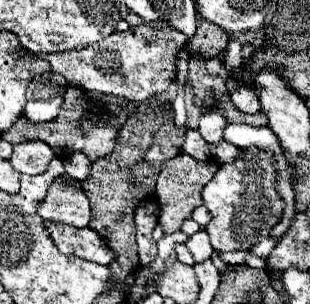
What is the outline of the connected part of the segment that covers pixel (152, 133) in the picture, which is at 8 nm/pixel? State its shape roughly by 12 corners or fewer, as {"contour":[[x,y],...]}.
{"contour":[[171,104],[139,108],[83,190],[89,228],[115,254],[111,280],[139,268],[135,208],[181,152]]}

